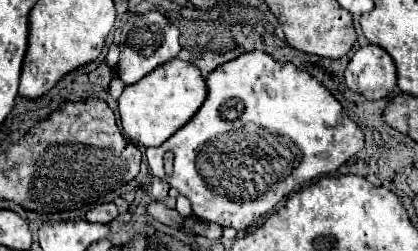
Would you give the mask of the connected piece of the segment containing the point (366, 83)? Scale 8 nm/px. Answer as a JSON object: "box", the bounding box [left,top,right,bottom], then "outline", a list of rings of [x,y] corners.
{"box":[346,44,396,100],"outline":[[[378,44],[360,48],[346,66],[346,86],[368,100],[388,98],[396,88],[396,64]]]}

